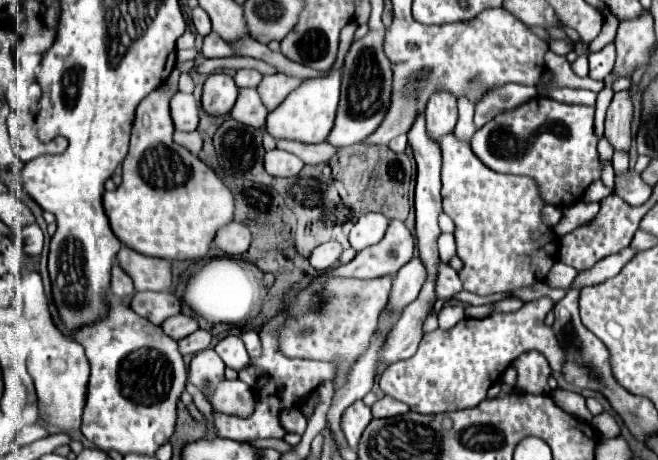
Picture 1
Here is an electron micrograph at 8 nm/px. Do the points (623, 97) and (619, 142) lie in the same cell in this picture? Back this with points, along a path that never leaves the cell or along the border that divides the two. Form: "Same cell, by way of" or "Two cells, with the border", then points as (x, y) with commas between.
Same cell, by way of (623, 120)

